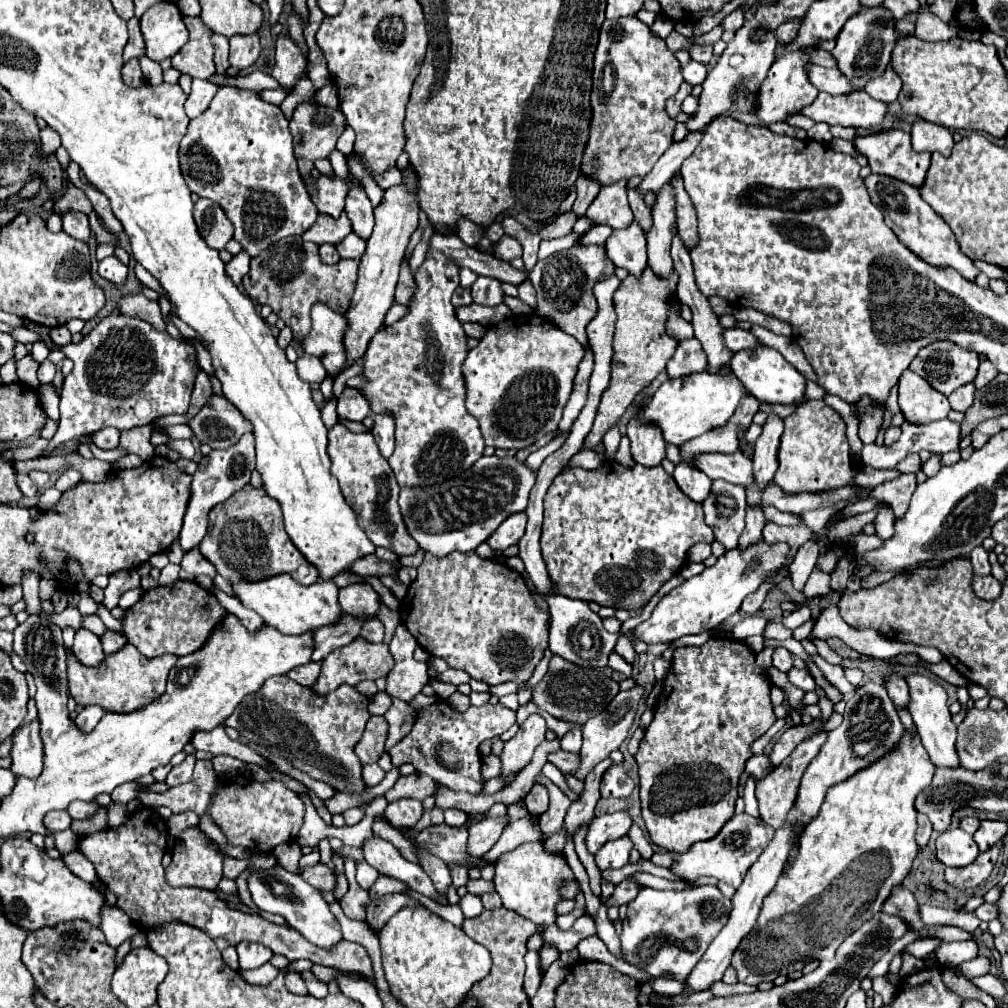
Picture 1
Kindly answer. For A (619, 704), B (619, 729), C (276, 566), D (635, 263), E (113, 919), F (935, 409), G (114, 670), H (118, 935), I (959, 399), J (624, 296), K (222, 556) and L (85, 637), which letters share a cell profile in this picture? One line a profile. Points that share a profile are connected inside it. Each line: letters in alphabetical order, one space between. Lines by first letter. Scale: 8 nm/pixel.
A B
C K
D
E H
F
G
I
J
L

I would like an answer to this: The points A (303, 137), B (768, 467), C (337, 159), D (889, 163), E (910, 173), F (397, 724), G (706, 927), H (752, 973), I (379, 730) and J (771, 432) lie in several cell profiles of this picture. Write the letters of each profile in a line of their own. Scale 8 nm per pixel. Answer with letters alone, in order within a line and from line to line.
A
B J
C
D E
F
G
H
I

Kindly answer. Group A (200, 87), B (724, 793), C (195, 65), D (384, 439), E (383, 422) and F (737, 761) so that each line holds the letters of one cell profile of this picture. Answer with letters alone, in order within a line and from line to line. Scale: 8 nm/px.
A
B F
C
D E

